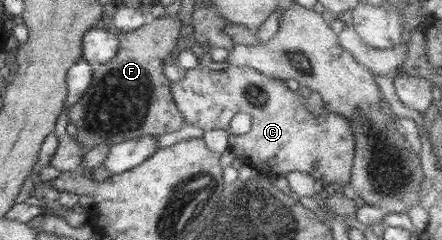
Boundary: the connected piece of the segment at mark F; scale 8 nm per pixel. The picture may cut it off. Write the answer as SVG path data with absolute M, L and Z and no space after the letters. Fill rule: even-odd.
M175 16L145 20L141 27L120 32L120 50L110 63L96 66L92 85L85 99L70 110L70 121L77 129L75 139L86 150L107 142L118 144L145 134L158 136L177 131L185 121L171 96L171 84L164 76L165 59L177 51L180 22Z

